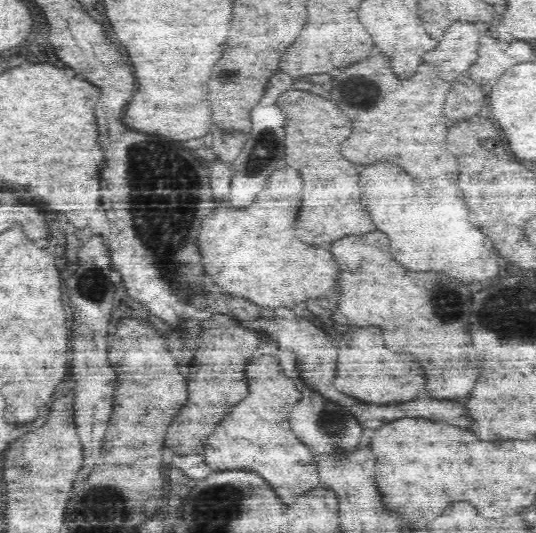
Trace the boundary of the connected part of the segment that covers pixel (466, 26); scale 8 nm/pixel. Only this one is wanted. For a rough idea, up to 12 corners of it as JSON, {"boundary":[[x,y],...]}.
{"boundary":[[467,21],[445,29],[421,55],[453,82],[475,61],[478,35]]}

